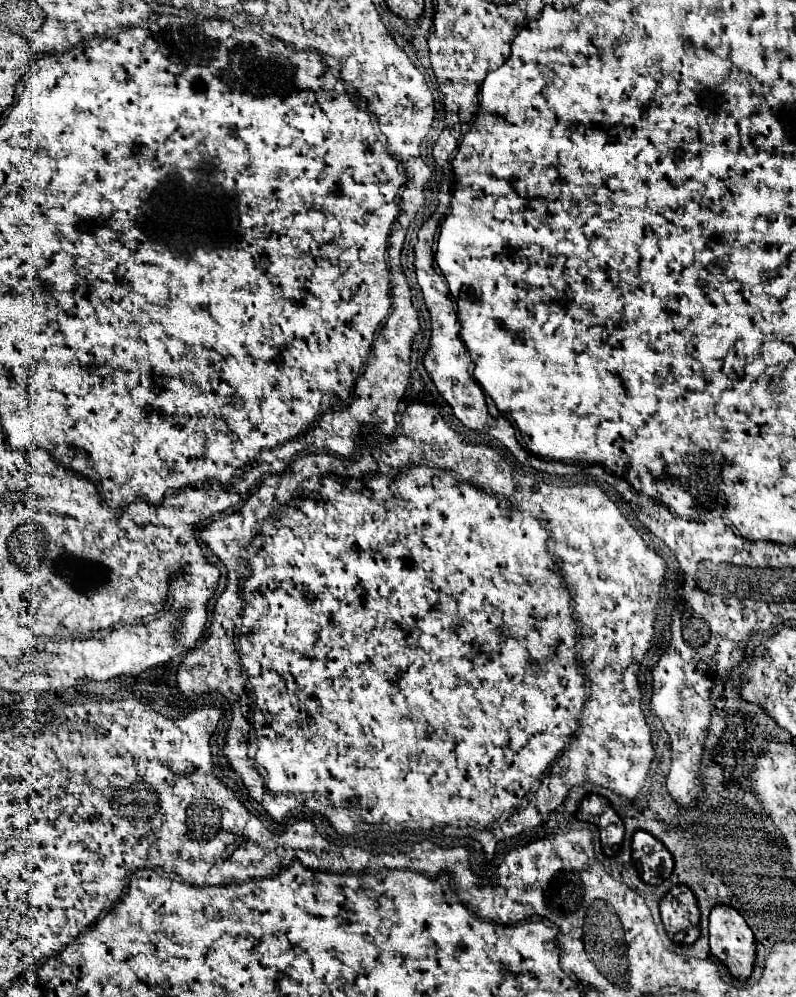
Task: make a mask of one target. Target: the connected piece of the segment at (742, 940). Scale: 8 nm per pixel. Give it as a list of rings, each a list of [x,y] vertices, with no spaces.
[[[719,904],[709,914],[709,944],[711,954],[719,958],[739,980],[747,980],[755,962],[753,932],[743,916],[727,906]]]

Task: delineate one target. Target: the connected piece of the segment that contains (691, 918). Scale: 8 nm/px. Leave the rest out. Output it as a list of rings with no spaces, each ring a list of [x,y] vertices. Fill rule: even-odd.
[[[673,886],[661,900],[661,918],[669,938],[677,944],[693,944],[699,936],[697,898],[685,886]]]

